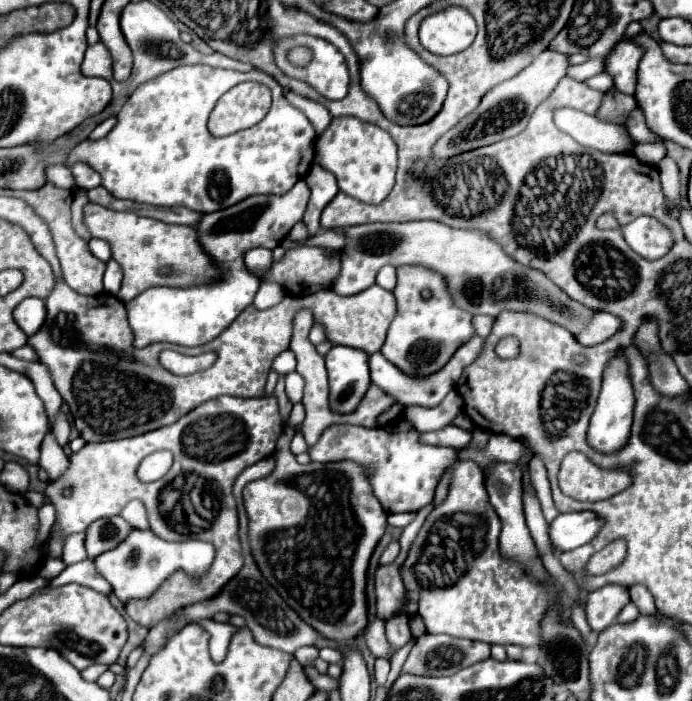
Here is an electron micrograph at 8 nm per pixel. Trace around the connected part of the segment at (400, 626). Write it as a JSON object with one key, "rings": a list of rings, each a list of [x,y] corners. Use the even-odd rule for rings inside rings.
{"rings":[[[404,610],[386,618],[386,638],[394,652],[406,646],[414,638],[410,632],[410,616]]]}

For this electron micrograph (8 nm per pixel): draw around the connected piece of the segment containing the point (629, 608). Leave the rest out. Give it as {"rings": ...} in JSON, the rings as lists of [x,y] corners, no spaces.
{"rings":[[[630,602],[630,604],[626,604],[626,608],[618,614],[616,622],[618,622],[618,624],[630,624],[630,622],[636,622],[636,620],[638,620],[638,616],[640,616],[638,608]]]}

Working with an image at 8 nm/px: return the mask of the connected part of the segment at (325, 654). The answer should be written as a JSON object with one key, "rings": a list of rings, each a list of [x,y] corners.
{"rings":[[[320,648],[320,658],[324,662],[328,662],[328,664],[342,664],[340,660],[344,658],[344,654],[338,652],[338,650],[334,650],[334,648]]]}

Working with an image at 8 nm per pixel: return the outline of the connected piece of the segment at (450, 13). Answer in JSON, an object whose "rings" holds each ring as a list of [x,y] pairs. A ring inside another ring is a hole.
{"rings":[[[458,6],[428,16],[420,26],[420,42],[432,54],[456,54],[476,38],[476,22]]]}

